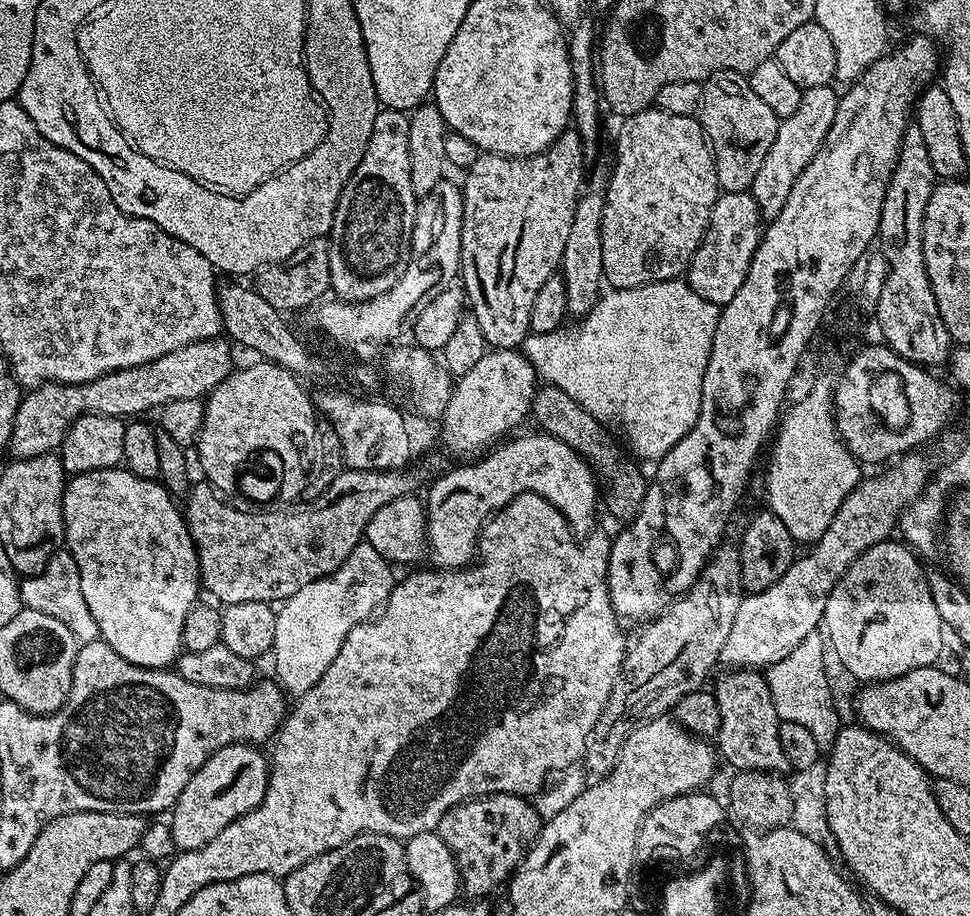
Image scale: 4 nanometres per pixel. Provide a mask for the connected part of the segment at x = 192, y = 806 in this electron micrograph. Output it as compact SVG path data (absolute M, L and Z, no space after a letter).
M231 744L218 750L186 782L170 809L170 825L173 842L179 851L194 850L206 846L210 838L222 834L230 822L234 822L251 808L260 805L268 785L270 760L260 753L254 744Z

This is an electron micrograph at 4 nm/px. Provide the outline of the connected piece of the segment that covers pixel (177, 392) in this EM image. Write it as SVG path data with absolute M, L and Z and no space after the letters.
M227 339L199 340L190 346L182 346L178 350L170 350L170 354L162 354L162 358L154 358L142 366L123 368L91 380L85 384L41 384L38 388L23 393L18 414L14 418L12 433L8 439L7 451L17 460L47 456L55 453L68 432L68 427L90 412L97 412L103 416L118 416L121 418L140 418L151 410L159 410L163 404L175 400L198 400L207 397L212 389L219 386L224 379L234 371L232 364L233 345Z

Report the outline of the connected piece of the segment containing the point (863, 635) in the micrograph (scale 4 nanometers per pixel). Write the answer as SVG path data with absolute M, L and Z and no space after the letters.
M889 538L863 552L850 570L842 574L838 586L834 586L826 602L822 628L828 631L826 640L831 655L833 652L840 659L841 666L859 682L893 680L910 670L933 667L939 661L936 659L944 648L946 629L942 618L938 618L934 598L930 598L928 577L925 569L920 569L919 562L917 553L907 544Z

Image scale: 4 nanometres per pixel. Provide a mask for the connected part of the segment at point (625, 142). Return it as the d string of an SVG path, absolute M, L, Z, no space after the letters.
M653 106L627 117L623 121L620 133L616 136L616 165L612 168L612 177L608 180L608 188L603 189L604 209L602 210L602 270L608 288L633 288L634 286L646 286L663 280L675 280L683 277L692 265L694 254L700 248L704 232L708 229L712 207L718 195L716 183L716 160L712 156L712 150L708 147L708 137L704 135L704 127L700 125L695 116L679 116L678 114L666 114Z

